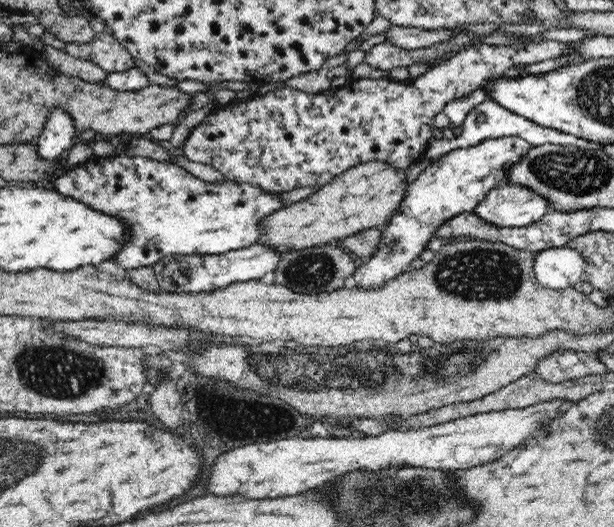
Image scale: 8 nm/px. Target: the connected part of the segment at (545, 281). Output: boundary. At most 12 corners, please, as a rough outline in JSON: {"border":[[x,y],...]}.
{"border":[[572,248],[537,253],[541,286],[559,290],[583,279],[586,262]]}

